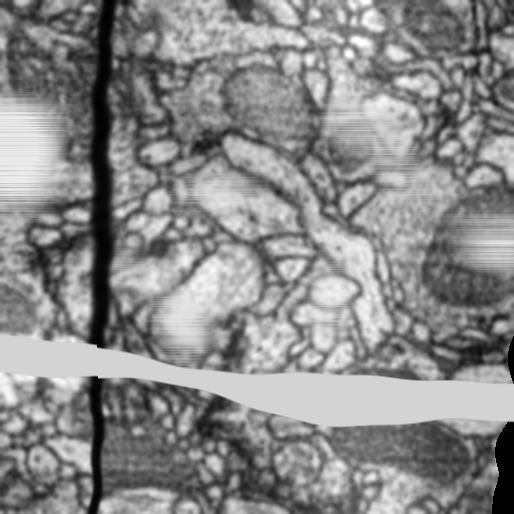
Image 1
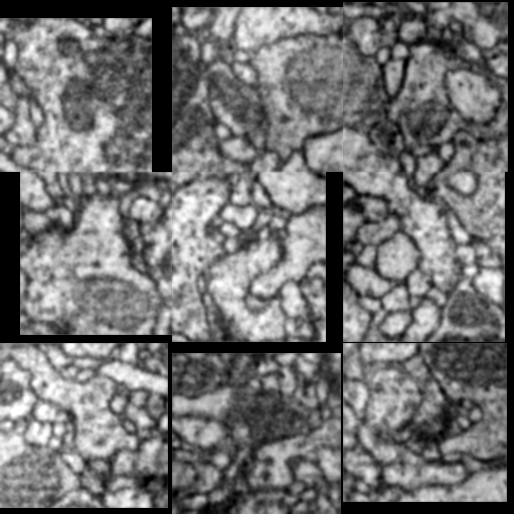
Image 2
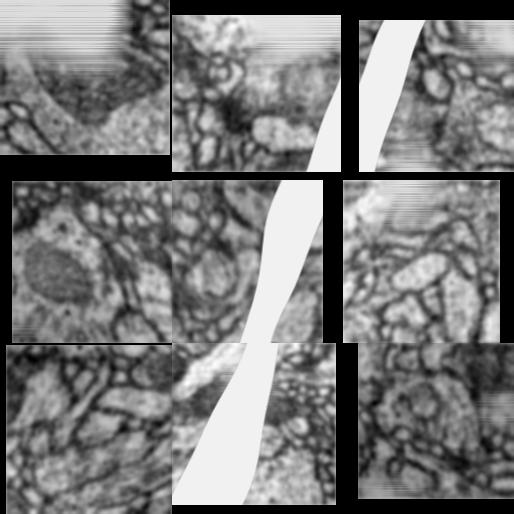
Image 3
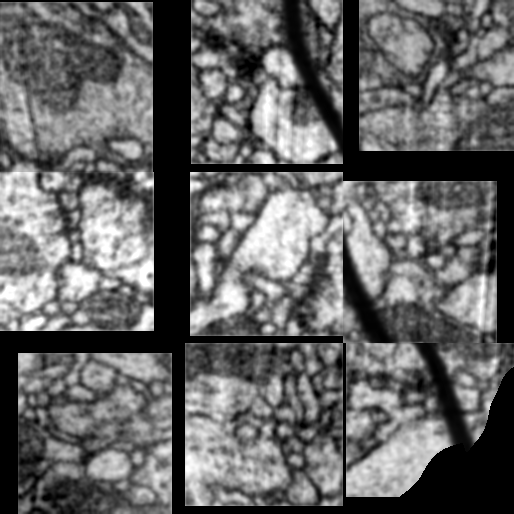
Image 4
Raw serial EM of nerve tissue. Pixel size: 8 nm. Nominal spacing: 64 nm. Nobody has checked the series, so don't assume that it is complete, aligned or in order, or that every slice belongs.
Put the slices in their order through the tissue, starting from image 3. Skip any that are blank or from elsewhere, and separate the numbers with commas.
3, 4, 1, 2

